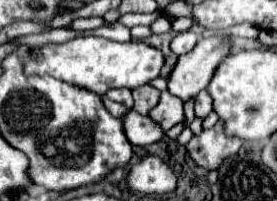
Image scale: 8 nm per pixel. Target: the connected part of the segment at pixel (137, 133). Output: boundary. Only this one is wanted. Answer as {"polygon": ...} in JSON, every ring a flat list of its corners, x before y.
{"polygon":[[134,109,122,117,122,129,128,141,140,147,156,143,160,137,164,137,164,131,152,119,136,113]]}

